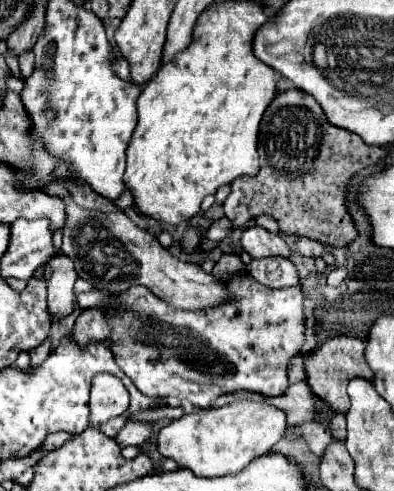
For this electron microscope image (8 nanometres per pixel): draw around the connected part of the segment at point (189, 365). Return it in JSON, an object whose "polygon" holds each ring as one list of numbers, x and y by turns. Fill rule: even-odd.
{"polygon":[[234,274,226,282,230,288,230,300,206,312,186,312,170,308,164,300,158,300,152,292,146,292,140,284,128,288,126,292,114,294,118,310,114,310,114,348,124,346,124,350,112,350,118,368,134,382,134,386,150,398,186,398,196,408,208,408,224,394,234,394,240,390,282,396,288,382,288,362,300,352,306,336,304,324,304,294,300,286,292,288,268,288,256,282,250,274]]}

